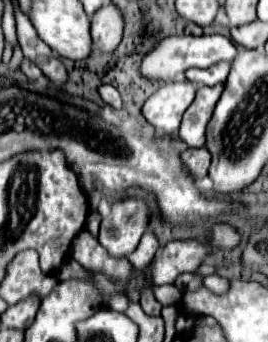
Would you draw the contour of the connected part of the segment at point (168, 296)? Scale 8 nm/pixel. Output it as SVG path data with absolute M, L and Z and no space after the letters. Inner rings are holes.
M155 287L155 299L163 305L175 305L181 299L181 291L177 287Z

